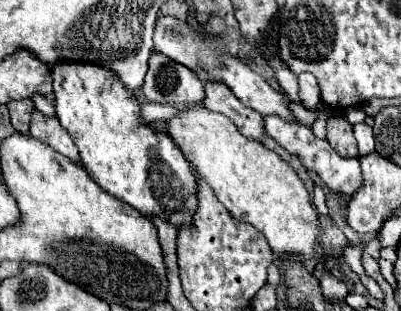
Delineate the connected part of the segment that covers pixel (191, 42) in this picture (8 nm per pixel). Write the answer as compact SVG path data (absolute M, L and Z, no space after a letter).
M160 17L160 23L156 25L156 35L154 35L154 47L168 55L172 61L180 61L184 63L186 67L190 67L192 71L200 69L200 65L206 69L206 73L210 73L210 79L214 81L222 81L226 83L232 93L246 105L246 107L252 107L256 109L262 117L266 115L276 115L280 119L286 119L286 121L296 121L296 117L292 115L290 111L290 99L288 95L284 95L282 91L274 91L266 79L258 73L254 73L246 63L242 63L238 57L232 57L228 55L224 43L216 41L214 37L206 35L206 39L200 39L194 29L190 27L190 23L184 23L184 21L178 21L174 17Z

